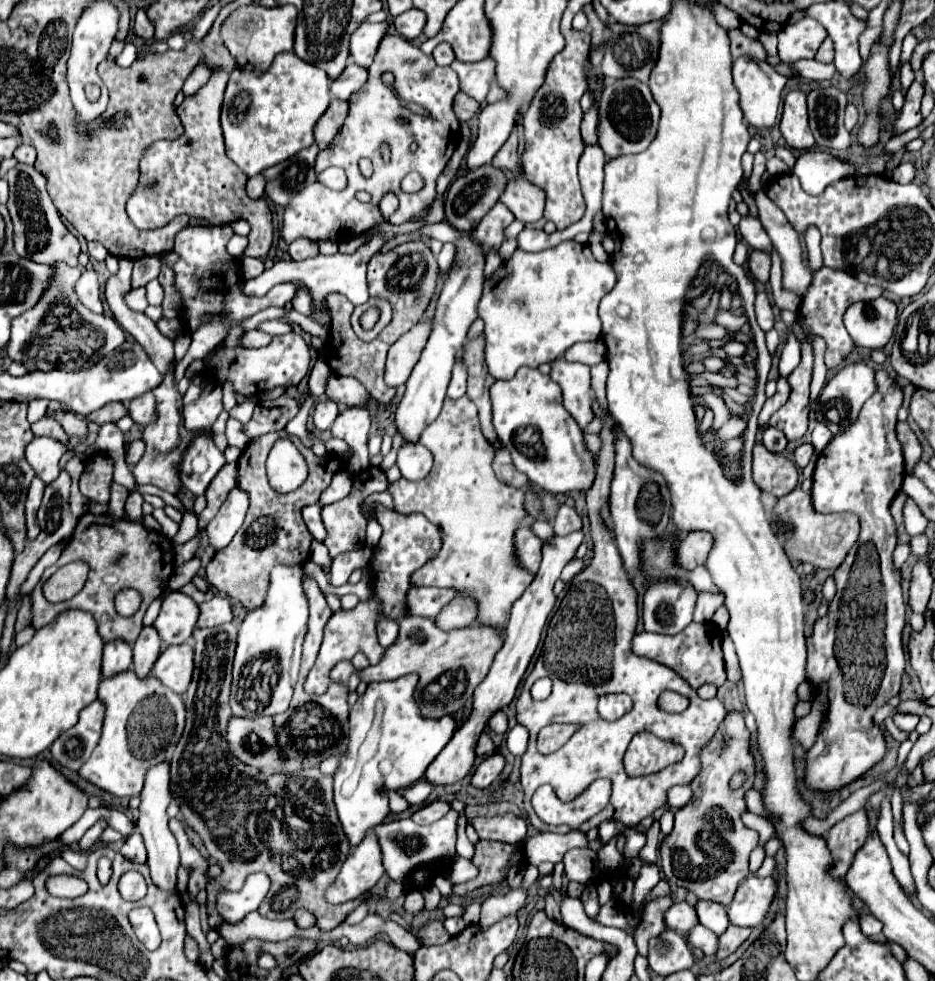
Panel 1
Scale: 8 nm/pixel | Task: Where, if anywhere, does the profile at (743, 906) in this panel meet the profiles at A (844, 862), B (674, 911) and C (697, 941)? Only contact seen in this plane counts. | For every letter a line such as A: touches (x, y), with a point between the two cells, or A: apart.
A: apart
B: apart
C: apart

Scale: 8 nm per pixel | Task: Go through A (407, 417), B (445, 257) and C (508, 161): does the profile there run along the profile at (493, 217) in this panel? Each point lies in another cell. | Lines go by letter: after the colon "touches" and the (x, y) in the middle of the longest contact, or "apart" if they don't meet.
A: touches (479, 241)
B: apart
C: apart

